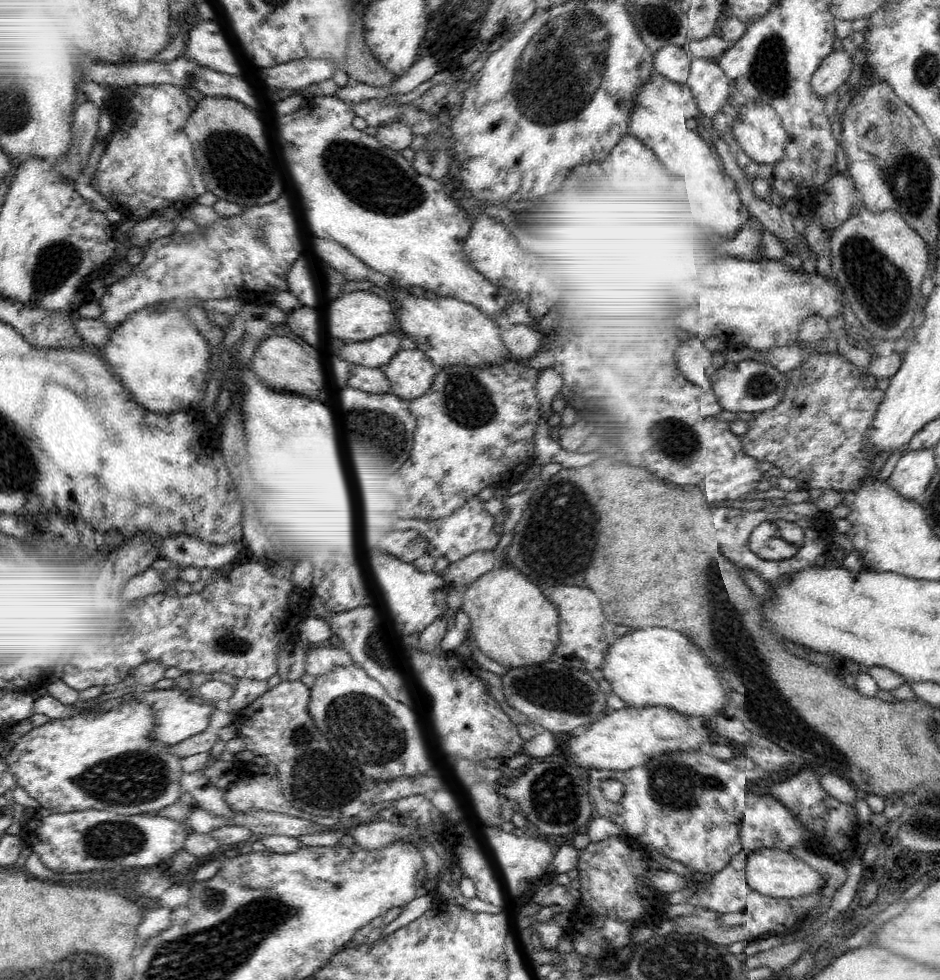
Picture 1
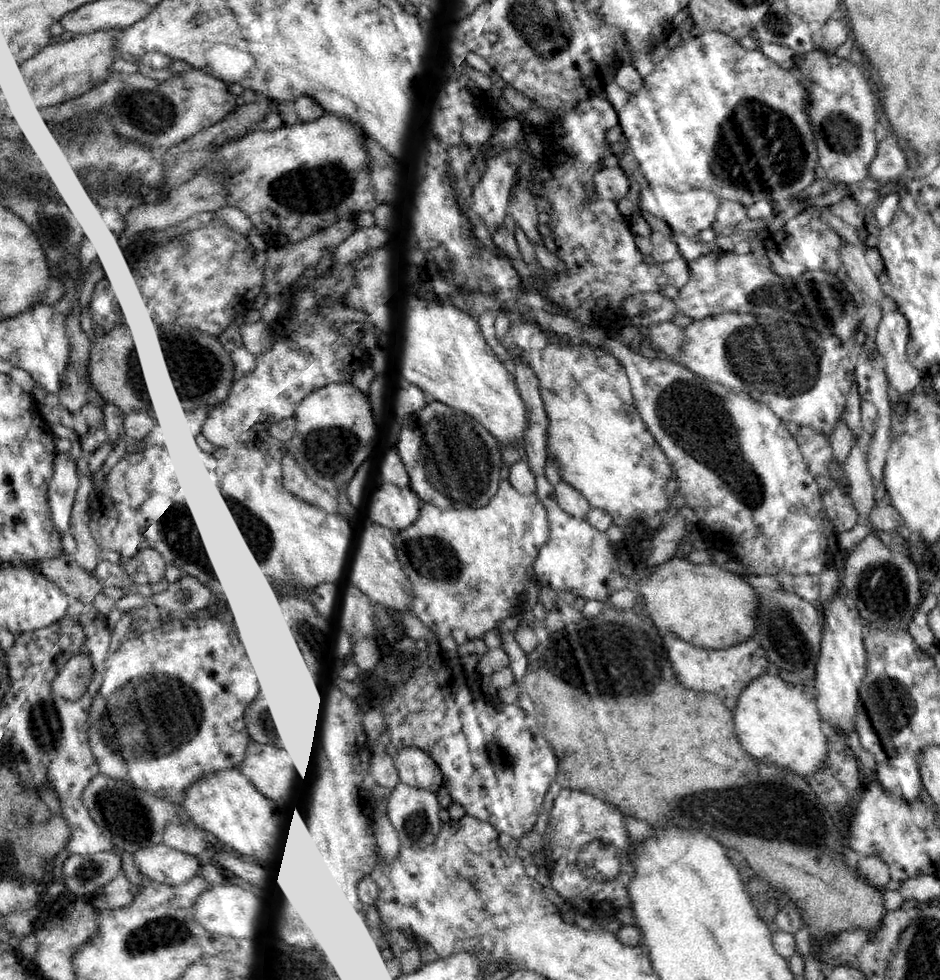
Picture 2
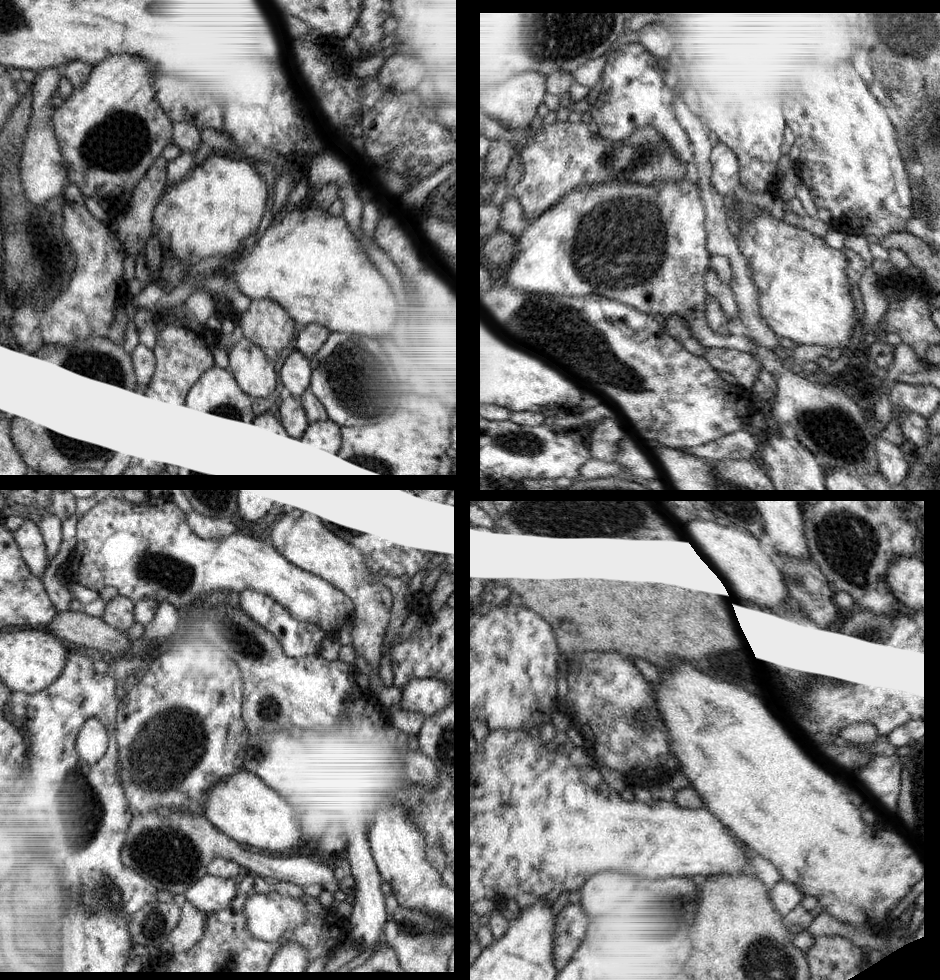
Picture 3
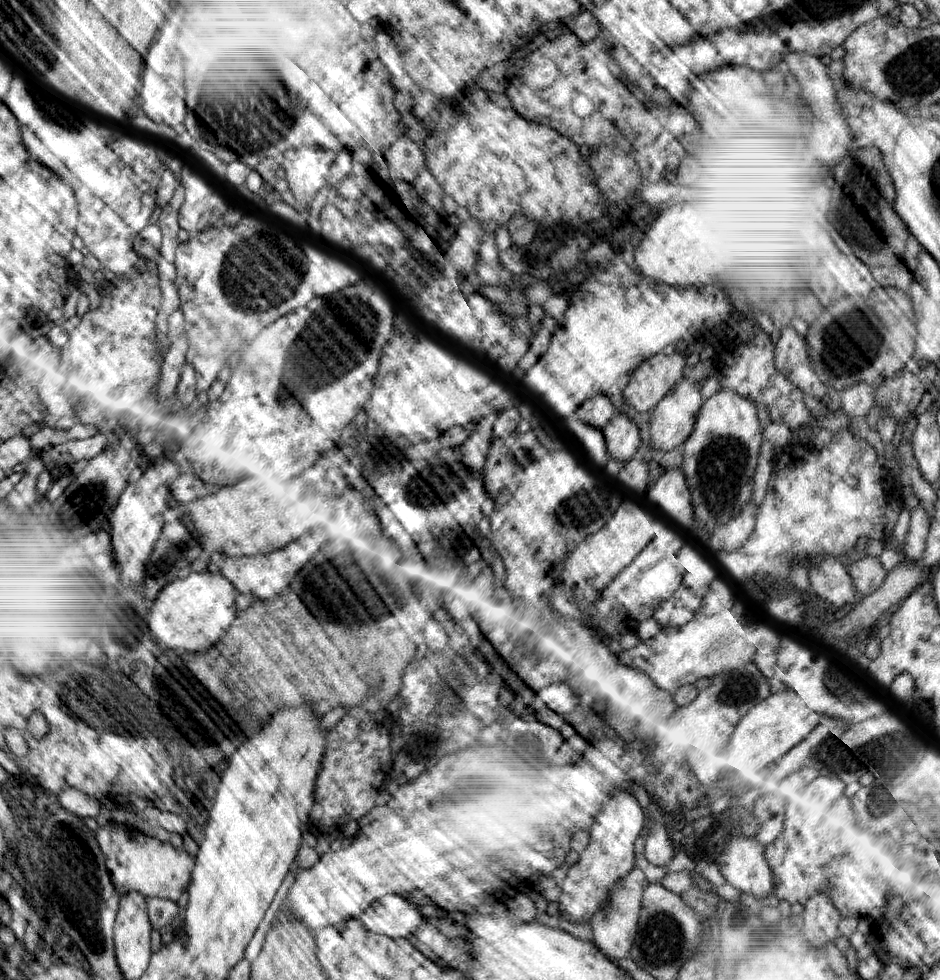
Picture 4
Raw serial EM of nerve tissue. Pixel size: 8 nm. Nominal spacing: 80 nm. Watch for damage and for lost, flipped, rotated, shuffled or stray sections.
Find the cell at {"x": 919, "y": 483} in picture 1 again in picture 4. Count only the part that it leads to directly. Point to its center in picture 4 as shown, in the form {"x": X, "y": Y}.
{"x": 392, "y": 917}

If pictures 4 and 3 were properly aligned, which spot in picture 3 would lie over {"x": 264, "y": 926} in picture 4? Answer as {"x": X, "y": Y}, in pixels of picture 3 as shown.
{"x": 747, "y": 855}

